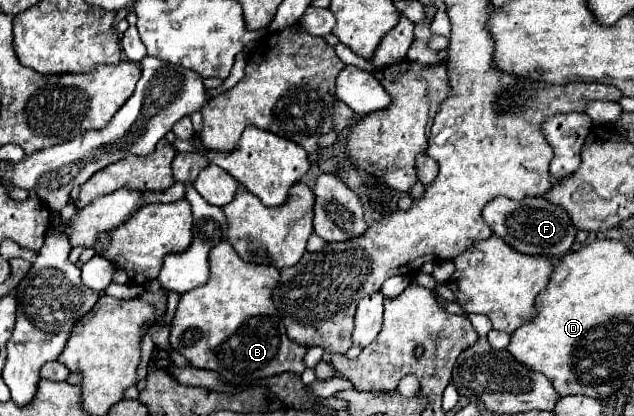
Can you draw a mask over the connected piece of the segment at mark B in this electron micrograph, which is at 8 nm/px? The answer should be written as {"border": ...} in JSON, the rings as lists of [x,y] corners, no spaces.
{"border":[[[220,242],[208,254],[210,278],[204,286],[194,288],[180,296],[174,318],[170,322],[170,346],[180,352],[192,366],[218,372],[230,384],[250,384],[252,380],[282,374],[282,372],[304,372],[306,346],[292,342],[280,322],[278,310],[272,304],[272,290],[278,282],[278,270],[272,266],[256,266],[240,260],[228,242]]]}

